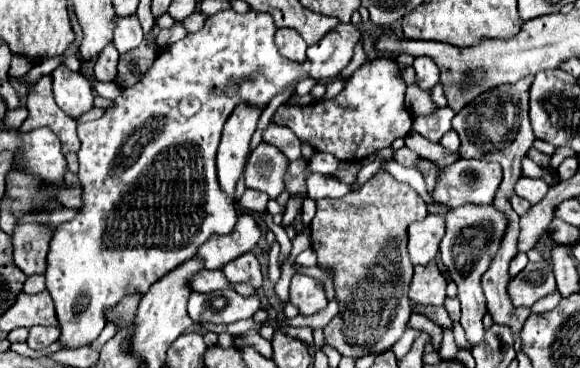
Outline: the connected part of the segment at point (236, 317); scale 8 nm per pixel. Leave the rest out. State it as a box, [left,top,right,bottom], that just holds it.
[188,287,260,323]

